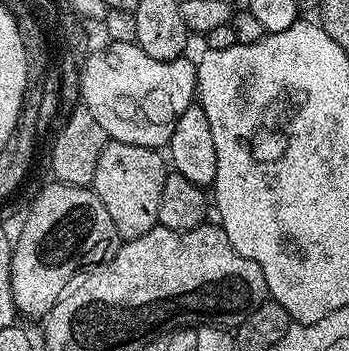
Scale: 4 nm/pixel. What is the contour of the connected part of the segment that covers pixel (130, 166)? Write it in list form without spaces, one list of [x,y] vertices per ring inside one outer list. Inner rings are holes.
[[[111,141],[104,147],[101,157],[97,157],[93,190],[105,205],[105,209],[109,209],[109,217],[120,240],[136,239],[156,230],[161,189],[169,174],[164,156],[162,159],[159,155],[162,154],[153,147],[125,145]]]

